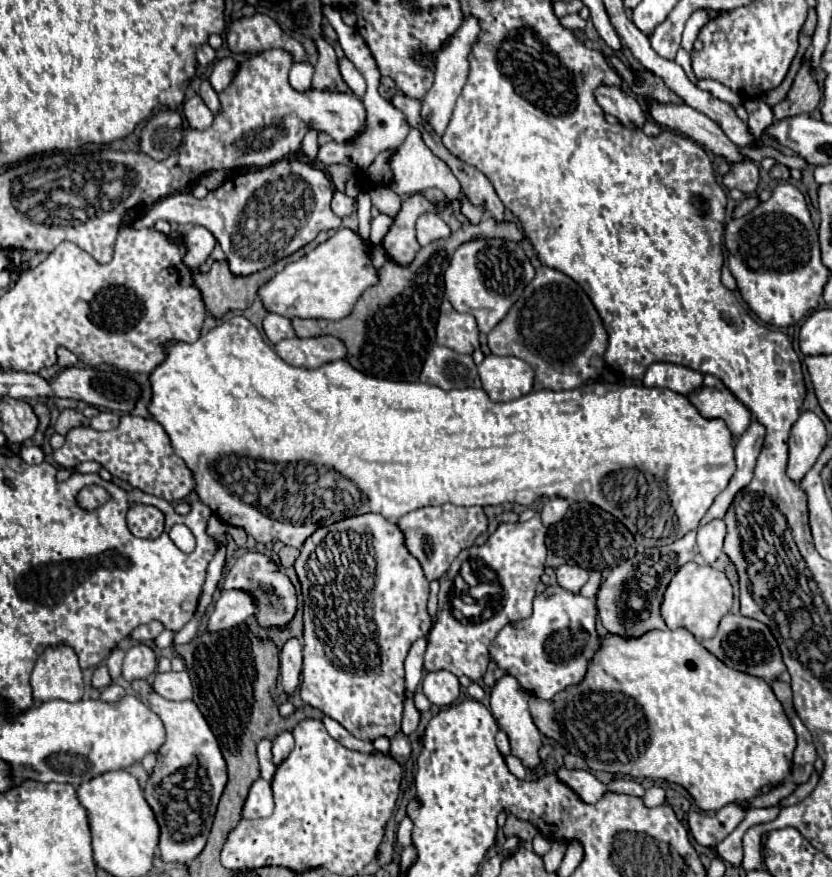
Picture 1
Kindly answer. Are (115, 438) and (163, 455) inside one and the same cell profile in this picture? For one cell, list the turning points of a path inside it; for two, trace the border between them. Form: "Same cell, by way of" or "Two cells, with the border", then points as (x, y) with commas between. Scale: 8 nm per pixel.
Same cell, by way of (132, 426)

